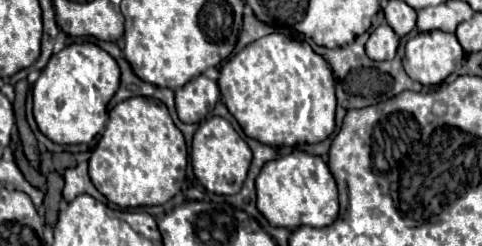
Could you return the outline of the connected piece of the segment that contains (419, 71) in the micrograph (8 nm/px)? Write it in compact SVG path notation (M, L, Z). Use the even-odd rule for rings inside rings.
M441 30L419 32L405 44L403 66L415 82L435 86L441 84L464 61L464 57L455 34Z

